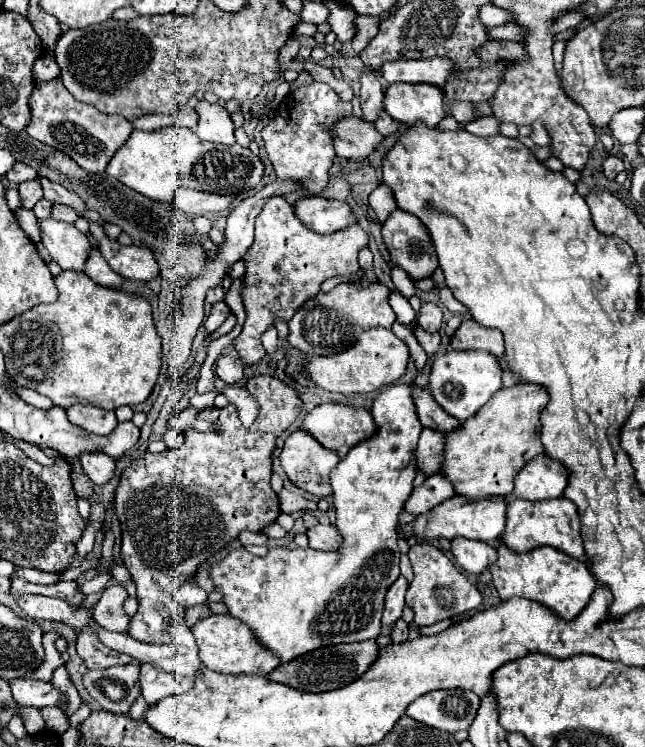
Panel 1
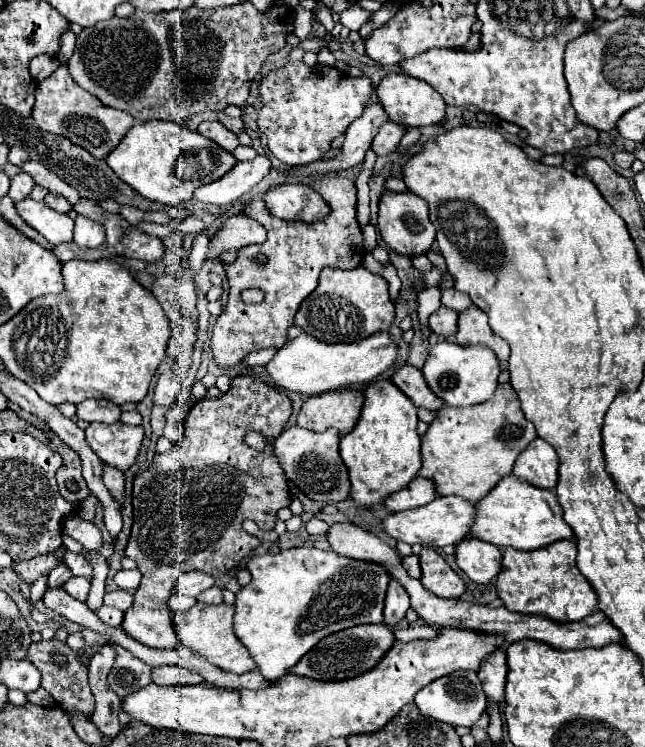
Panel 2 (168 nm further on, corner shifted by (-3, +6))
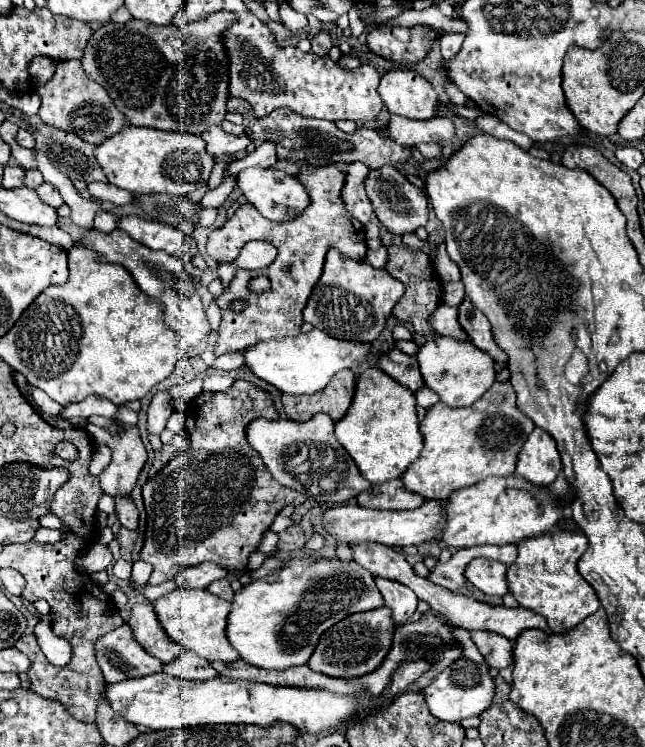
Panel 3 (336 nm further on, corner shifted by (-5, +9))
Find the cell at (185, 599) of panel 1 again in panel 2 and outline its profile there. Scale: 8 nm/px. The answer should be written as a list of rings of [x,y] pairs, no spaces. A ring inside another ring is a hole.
[[[188,570],[180,576],[180,580],[176,582],[174,590],[192,598],[198,598],[200,592],[208,590],[210,586],[214,586],[214,578],[206,572],[198,572],[198,570]]]

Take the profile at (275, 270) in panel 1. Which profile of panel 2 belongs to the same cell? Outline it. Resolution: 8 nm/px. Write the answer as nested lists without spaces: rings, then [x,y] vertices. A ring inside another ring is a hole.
[[[322,176],[310,182],[330,206],[330,214],[322,222],[284,222],[268,214],[262,200],[248,202],[240,212],[248,218],[256,218],[266,230],[268,238],[264,244],[252,244],[238,250],[238,256],[232,264],[224,264],[228,276],[228,304],[218,314],[212,326],[210,348],[214,362],[218,366],[234,366],[252,350],[262,348],[280,348],[286,344],[288,328],[294,324],[294,314],[300,302],[316,288],[320,270],[324,266],[332,268],[358,268],[364,258],[362,230],[356,222],[356,186],[352,178],[346,176]],[[268,254],[268,264],[256,264],[254,256]],[[246,288],[264,290],[266,298],[260,304],[244,304],[240,292]]]

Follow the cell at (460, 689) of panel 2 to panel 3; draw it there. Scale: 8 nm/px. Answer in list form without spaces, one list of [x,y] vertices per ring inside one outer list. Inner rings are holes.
[[[460,657],[452,665],[448,665],[440,675],[436,675],[432,679],[432,683],[422,689],[422,695],[426,699],[426,705],[428,705],[430,713],[436,719],[456,723],[464,717],[480,715],[482,711],[486,711],[490,707],[492,697],[494,697],[494,679],[490,677],[488,667],[484,663],[478,665],[470,659]]]

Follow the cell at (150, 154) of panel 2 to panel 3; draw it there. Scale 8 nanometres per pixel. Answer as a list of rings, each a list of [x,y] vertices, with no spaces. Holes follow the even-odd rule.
[[[126,125],[116,137],[98,145],[94,155],[112,185],[138,195],[190,195],[206,185],[214,169],[214,157],[206,151],[206,143],[200,135],[160,131],[152,127]]]

